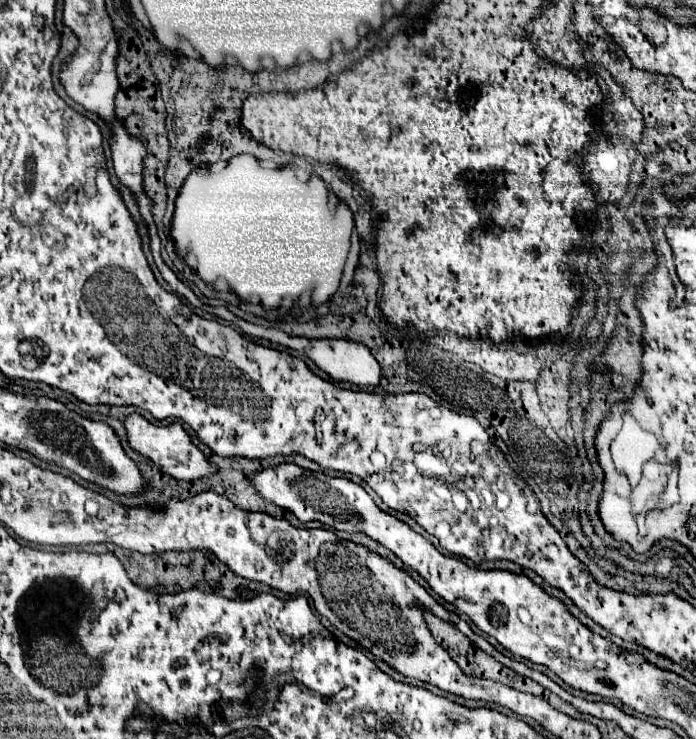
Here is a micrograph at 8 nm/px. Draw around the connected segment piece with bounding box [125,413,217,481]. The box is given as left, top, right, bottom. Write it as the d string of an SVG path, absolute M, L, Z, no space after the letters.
M133 413L131 417L127 417L125 427L127 427L127 437L129 437L131 447L135 451L139 451L143 457L149 457L157 465L157 469L171 475L173 479L195 481L195 479L213 475L217 471L217 467L211 461L205 459L203 451L197 445L193 445L189 433L181 427L181 423L171 423L171 425L165 425L165 427L157 427L157 425L149 423L147 419L143 419L141 415Z

